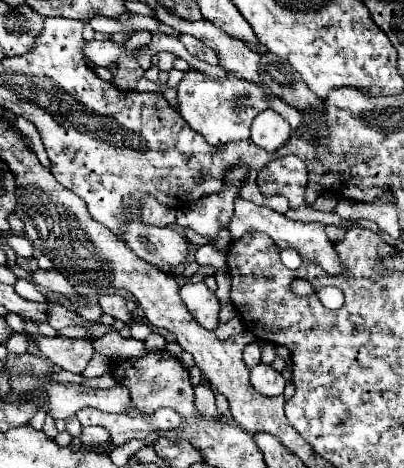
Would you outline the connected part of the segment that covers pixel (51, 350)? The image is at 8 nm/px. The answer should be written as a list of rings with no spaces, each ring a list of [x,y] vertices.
[[[25,321],[25,329],[35,335],[35,343],[39,351],[63,370],[82,374],[93,356],[91,341],[83,339],[67,339],[67,337],[43,337],[37,333],[37,325]]]

